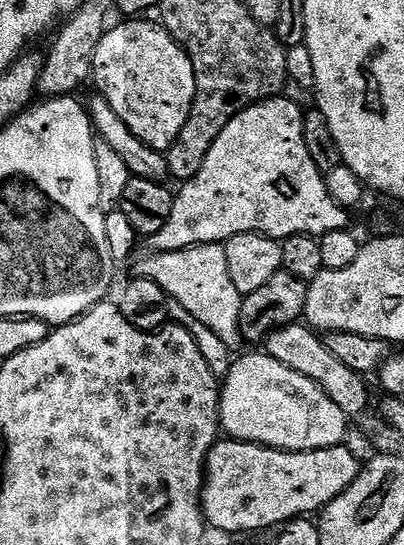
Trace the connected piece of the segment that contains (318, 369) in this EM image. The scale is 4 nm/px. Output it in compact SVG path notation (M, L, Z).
M297 321L277 331L271 331L266 340L266 353L274 357L274 361L282 361L282 365L294 369L294 373L310 377L310 381L317 383L330 397L330 401L334 401L334 405L342 409L342 413L352 417L367 413L369 380L350 369L350 365L342 365L342 361L338 361L338 357L330 353L327 342L311 326Z

